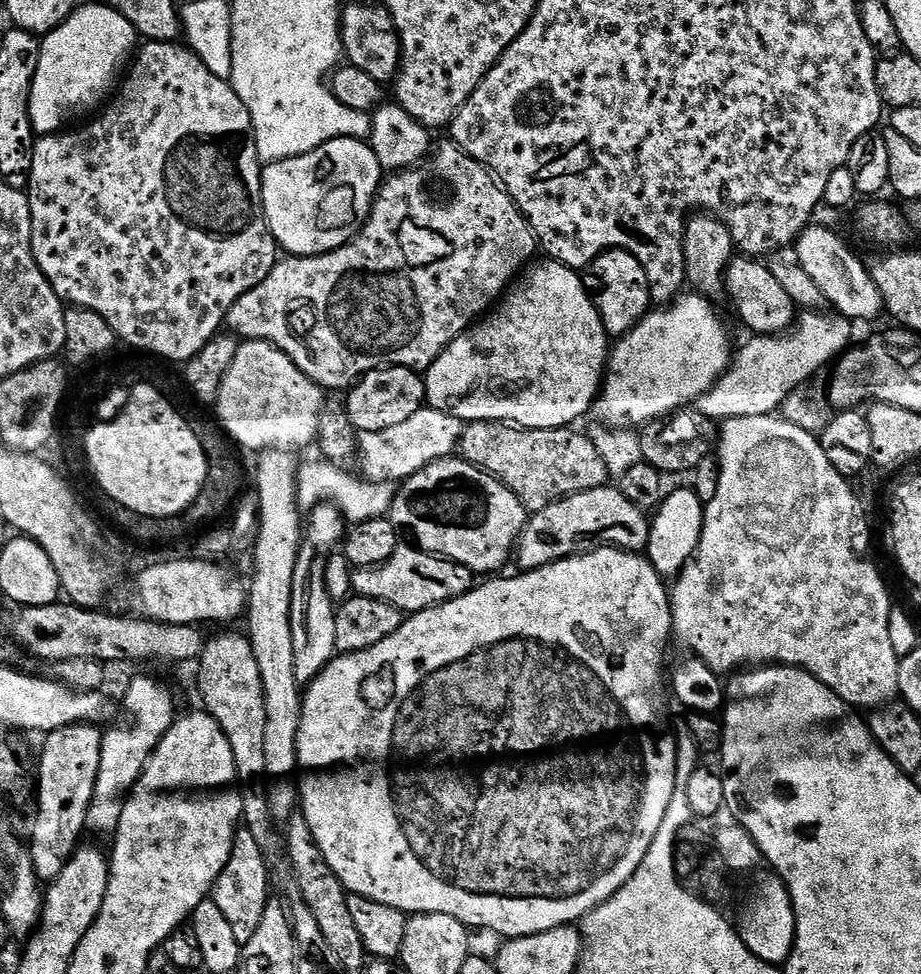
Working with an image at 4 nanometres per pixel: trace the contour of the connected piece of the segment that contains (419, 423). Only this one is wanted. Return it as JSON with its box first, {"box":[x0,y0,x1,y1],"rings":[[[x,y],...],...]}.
{"box":[358,406,461,482],"rings":[[[421,406],[406,422],[386,430],[365,432],[358,440],[358,460],[369,481],[403,482],[435,460],[447,460],[460,447],[461,421],[431,406]]]}

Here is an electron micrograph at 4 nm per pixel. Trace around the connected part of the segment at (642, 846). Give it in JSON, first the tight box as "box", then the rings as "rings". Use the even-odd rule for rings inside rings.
{"box":[294,546,678,938],"rings":[[[601,546],[601,547],[599,547],[599,548],[597,548],[597,549],[595,549],[595,550],[589,550],[589,551],[587,551],[587,552],[585,552],[585,553],[583,553],[583,554],[581,554],[581,555],[579,555],[579,556],[569,556],[569,557],[568,557],[568,559],[566,559],[566,560],[557,560],[557,561],[556,561],[556,563],[554,563],[554,564],[547,564],[547,565],[546,565],[546,566],[545,566],[545,568],[537,568],[537,569],[535,569],[535,570],[528,570],[528,571],[525,571],[525,572],[524,572],[524,573],[523,573],[523,574],[520,574],[520,575],[524,575],[524,576],[516,576],[516,577],[514,577],[514,578],[513,578],[513,580],[496,580],[496,579],[500,579],[500,578],[492,578],[492,579],[489,579],[489,580],[492,580],[492,581],[490,581],[490,582],[489,582],[489,584],[484,584],[484,585],[482,585],[482,586],[481,586],[481,588],[480,588],[480,585],[479,585],[479,586],[476,586],[476,587],[473,587],[473,589],[472,589],[472,591],[470,591],[470,592],[468,592],[468,593],[466,593],[466,595],[464,595],[464,596],[460,596],[460,597],[458,597],[458,598],[457,598],[457,599],[456,599],[456,600],[449,600],[449,601],[448,601],[448,603],[446,603],[446,604],[441,604],[441,605],[439,605],[439,606],[437,606],[437,607],[434,607],[434,608],[428,608],[428,609],[427,609],[427,610],[426,610],[426,611],[424,611],[424,612],[417,612],[417,613],[415,613],[415,614],[412,614],[412,615],[409,615],[409,616],[408,616],[408,617],[407,617],[407,619],[405,619],[405,621],[404,621],[404,625],[403,625],[403,626],[401,626],[401,628],[400,628],[400,629],[398,629],[398,630],[397,630],[397,631],[396,631],[396,632],[395,632],[395,633],[394,633],[394,634],[390,634],[390,638],[386,638],[386,639],[385,639],[385,640],[383,640],[383,641],[382,641],[382,642],[378,642],[378,646],[374,646],[374,647],[373,647],[373,648],[367,648],[367,649],[366,649],[366,650],[362,650],[362,651],[361,651],[361,652],[349,652],[349,653],[347,653],[347,654],[340,654],[340,655],[337,655],[337,656],[336,656],[336,657],[335,657],[335,658],[333,658],[333,659],[331,659],[331,660],[329,660],[329,661],[328,661],[328,663],[327,663],[327,664],[325,664],[325,665],[324,665],[324,668],[323,668],[323,670],[322,670],[322,671],[320,671],[320,673],[319,673],[319,674],[317,674],[317,676],[316,676],[316,678],[315,678],[315,680],[314,680],[314,681],[312,681],[312,683],[310,683],[310,684],[308,684],[308,685],[307,685],[307,688],[306,688],[306,691],[305,691],[305,692],[304,692],[304,693],[303,693],[303,696],[302,696],[302,707],[301,707],[301,710],[300,710],[300,729],[299,729],[299,730],[298,730],[298,738],[297,738],[297,739],[296,739],[296,740],[295,740],[295,742],[294,742],[294,751],[295,751],[295,750],[296,750],[296,756],[297,756],[297,758],[298,758],[298,759],[300,759],[300,764],[301,764],[301,766],[302,766],[302,767],[304,767],[304,768],[305,768],[305,770],[306,770],[306,771],[308,771],[308,773],[306,773],[306,774],[305,774],[305,776],[304,776],[304,788],[303,788],[303,784],[302,784],[302,815],[304,815],[304,816],[305,816],[305,817],[306,817],[306,819],[307,819],[307,820],[308,820],[308,825],[309,825],[309,826],[310,826],[310,830],[311,830],[311,831],[312,831],[312,838],[313,838],[313,840],[316,840],[316,841],[317,841],[317,842],[318,842],[318,846],[319,846],[319,847],[320,847],[320,849],[321,849],[321,850],[322,850],[322,854],[323,854],[323,855],[324,855],[324,857],[325,857],[325,858],[326,858],[326,862],[330,862],[330,866],[331,866],[331,867],[332,867],[332,869],[333,869],[333,870],[334,870],[334,874],[338,874],[338,878],[339,878],[339,879],[340,879],[340,881],[341,881],[341,882],[342,882],[342,883],[343,883],[343,884],[344,884],[344,887],[345,887],[345,889],[347,889],[347,891],[348,891],[348,892],[349,892],[349,893],[352,893],[352,894],[355,894],[355,895],[358,895],[358,896],[365,896],[365,897],[366,897],[366,898],[370,898],[370,899],[371,899],[371,900],[373,900],[373,901],[374,901],[374,902],[382,902],[382,903],[383,903],[383,904],[385,904],[385,905],[386,905],[386,906],[394,906],[394,907],[395,907],[395,908],[398,908],[398,909],[400,909],[400,911],[401,911],[401,912],[403,912],[403,913],[405,913],[405,914],[419,914],[419,913],[422,913],[422,912],[441,912],[441,913],[442,913],[442,914],[450,914],[450,915],[451,915],[451,916],[453,916],[453,917],[454,917],[454,918],[458,918],[458,919],[459,919],[459,920],[460,920],[460,921],[462,921],[462,922],[463,922],[463,923],[464,923],[464,925],[466,925],[466,926],[467,926],[467,927],[468,927],[468,928],[469,928],[469,929],[472,929],[472,930],[475,930],[475,928],[493,928],[493,930],[494,930],[494,931],[496,931],[496,932],[497,932],[497,934],[498,934],[498,935],[500,935],[500,936],[504,936],[504,937],[500,937],[500,938],[515,938],[515,937],[517,937],[517,936],[533,936],[533,935],[534,935],[534,934],[538,934],[538,933],[539,933],[539,932],[549,932],[549,931],[550,931],[550,930],[554,930],[554,929],[555,929],[555,928],[562,928],[562,927],[565,927],[565,926],[572,926],[572,925],[575,925],[575,924],[576,924],[576,923],[577,923],[577,922],[580,922],[580,921],[583,921],[583,919],[584,919],[584,917],[585,917],[585,916],[587,916],[587,915],[588,915],[588,913],[589,913],[589,912],[592,912],[592,911],[594,911],[594,909],[595,909],[595,908],[596,908],[596,907],[598,907],[598,906],[599,906],[599,904],[604,904],[604,903],[606,903],[606,901],[607,901],[607,900],[608,900],[608,899],[609,899],[609,898],[610,898],[610,897],[611,897],[611,896],[613,896],[613,894],[615,894],[615,893],[616,893],[616,892],[617,892],[617,891],[618,891],[618,890],[619,890],[619,888],[621,888],[621,886],[622,886],[622,885],[623,885],[623,884],[624,884],[624,883],[626,883],[626,882],[627,882],[627,880],[628,880],[628,879],[630,879],[630,878],[631,878],[631,877],[632,877],[632,876],[633,876],[633,874],[634,874],[634,873],[635,873],[635,872],[636,872],[636,871],[637,871],[637,870],[638,870],[638,866],[639,866],[639,865],[640,865],[640,863],[641,863],[641,862],[642,862],[642,858],[646,858],[646,854],[647,854],[647,853],[648,853],[648,851],[649,851],[649,850],[650,850],[650,846],[651,846],[651,845],[652,845],[652,843],[653,843],[653,842],[654,842],[654,838],[655,838],[655,837],[656,837],[656,835],[657,835],[657,834],[658,834],[658,830],[659,830],[659,829],[660,829],[660,828],[663,828],[663,827],[665,827],[665,824],[666,824],[666,821],[664,821],[664,819],[666,819],[666,818],[667,818],[667,816],[668,816],[668,807],[670,807],[670,806],[671,806],[671,804],[672,804],[672,795],[674,795],[674,794],[675,794],[675,792],[676,792],[676,795],[677,795],[677,792],[678,792],[678,780],[677,780],[677,784],[676,784],[676,740],[675,740],[675,738],[674,738],[674,737],[672,737],[672,724],[671,724],[671,722],[670,722],[670,721],[668,721],[668,708],[667,708],[667,706],[666,706],[666,705],[664,705],[664,688],[665,688],[665,692],[666,692],[666,680],[665,680],[665,677],[664,677],[664,680],[663,680],[663,678],[662,678],[662,677],[660,677],[660,667],[662,667],[662,666],[663,666],[663,664],[664,664],[664,643],[666,643],[666,642],[667,642],[667,640],[668,640],[668,636],[669,636],[669,640],[670,640],[670,633],[671,633],[671,632],[672,632],[672,605],[671,605],[671,603],[670,603],[670,596],[669,596],[669,593],[668,593],[668,592],[667,592],[667,591],[666,591],[666,588],[665,588],[665,592],[664,592],[664,584],[665,584],[665,581],[664,581],[664,580],[663,580],[663,579],[662,579],[662,577],[661,577],[661,575],[660,575],[660,573],[659,573],[659,572],[657,572],[657,570],[656,570],[656,565],[655,565],[655,563],[653,563],[653,561],[651,561],[651,560],[649,560],[649,559],[647,559],[647,558],[645,558],[645,557],[644,557],[644,556],[643,556],[643,555],[640,555],[640,554],[637,554],[637,553],[635,553],[635,552],[625,552],[625,551],[623,551],[623,550],[621,550],[621,549],[618,549],[618,548],[609,548],[609,547],[607,547],[607,546]]]}

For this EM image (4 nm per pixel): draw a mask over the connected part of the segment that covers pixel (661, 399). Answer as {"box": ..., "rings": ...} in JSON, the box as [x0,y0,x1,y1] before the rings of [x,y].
{"box":[602,294,734,426],"rings":[[[699,294],[691,295],[681,295],[671,306],[649,311],[631,332],[615,341],[602,380],[602,400],[604,396],[604,408],[612,426],[628,426],[624,425],[628,423],[643,426],[649,420],[667,418],[699,399],[729,371],[728,359],[731,356],[733,359],[734,352],[728,349],[728,332],[719,314],[712,309],[713,301]]]}

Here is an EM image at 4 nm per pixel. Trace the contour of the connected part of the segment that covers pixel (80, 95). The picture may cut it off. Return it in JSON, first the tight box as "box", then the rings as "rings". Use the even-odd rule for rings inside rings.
{"box":[30,2,138,133],"rings":[[[102,2],[88,4],[85,8],[77,7],[67,20],[47,33],[40,46],[40,61],[32,83],[32,97],[30,98],[30,118],[32,127],[37,133],[59,133],[67,125],[64,123],[74,119],[79,112],[88,112],[95,104],[103,105],[109,95],[108,87],[112,83],[113,85],[117,83],[116,71],[123,66],[124,59],[128,55],[128,59],[133,55],[137,47],[136,40],[138,41],[138,33],[131,20],[125,18],[121,12],[107,8]]]}

